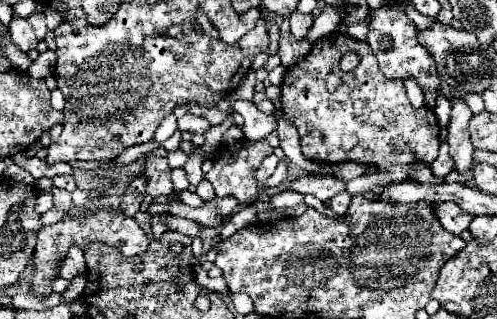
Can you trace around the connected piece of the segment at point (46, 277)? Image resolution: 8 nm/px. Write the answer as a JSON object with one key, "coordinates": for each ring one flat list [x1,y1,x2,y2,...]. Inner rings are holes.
{"coordinates":[[111,205,91,209,91,213,87,217,81,217,81,219,63,217,59,223,55,223,51,227,43,227,37,235,37,247,35,247,35,253,33,253,35,273,33,273,33,279,31,279,31,283,33,283,31,293,33,295,49,295,51,293,51,281,55,277,59,277,59,267,55,263,65,257,65,253,71,245,79,245,83,249,89,241,103,241,107,245,117,247,121,253,135,253,135,255,141,255,149,245,145,231,133,221,133,217,121,215]]}

